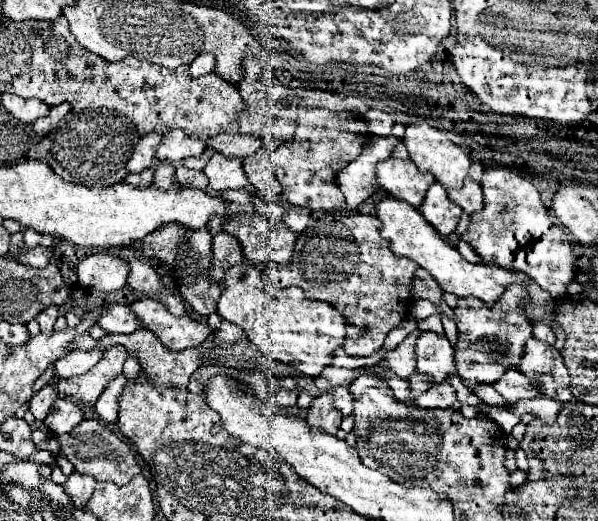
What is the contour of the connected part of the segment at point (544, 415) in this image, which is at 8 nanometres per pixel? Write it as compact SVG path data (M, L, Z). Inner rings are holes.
M538 396L534 400L522 400L522 402L514 404L514 406L510 406L510 412L516 414L518 418L522 418L528 412L528 414L540 418L546 424L554 424L558 412L562 410L562 406L564 406L562 402L556 402L556 400L548 398L548 396Z

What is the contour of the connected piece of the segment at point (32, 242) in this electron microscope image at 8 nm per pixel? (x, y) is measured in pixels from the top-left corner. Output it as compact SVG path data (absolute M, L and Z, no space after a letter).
M24 230L24 242L30 250L36 246L52 246L52 238L46 238L42 234L34 234L34 230Z

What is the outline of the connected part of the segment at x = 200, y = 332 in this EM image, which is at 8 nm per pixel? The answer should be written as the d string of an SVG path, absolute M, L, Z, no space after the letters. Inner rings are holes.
M152 298L134 300L130 304L130 310L170 350L186 350L200 346L212 332L206 324L196 322L188 316L172 316L164 304Z

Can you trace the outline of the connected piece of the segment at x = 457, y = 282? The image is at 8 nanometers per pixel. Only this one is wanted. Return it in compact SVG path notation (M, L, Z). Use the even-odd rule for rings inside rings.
M386 196L380 202L376 202L376 212L374 216L382 222L380 228L380 236L388 242L390 250L396 256L406 256L410 260L414 260L418 266L422 266L424 270L428 270L428 274L438 282L438 286L444 292L452 292L460 298L466 296L476 296L482 302L490 304L496 302L502 294L502 290L506 290L506 286L510 282L522 282L526 286L528 276L522 272L508 272L504 268L498 268L494 264L470 264L468 260L464 260L456 248L452 248L424 218L422 214L418 214L416 208L412 208L406 202L398 202L394 196Z

